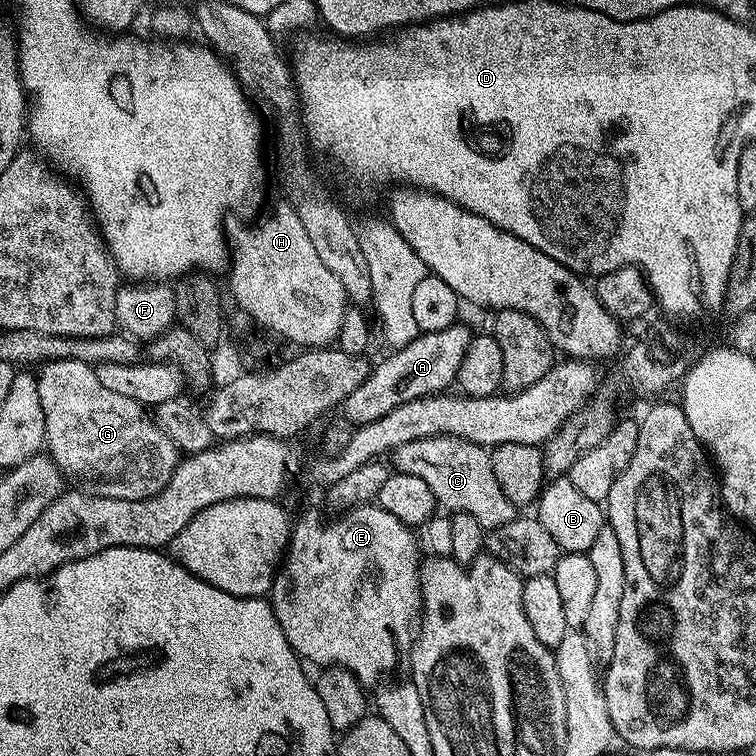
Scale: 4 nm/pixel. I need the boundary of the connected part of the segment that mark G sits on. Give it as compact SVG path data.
M50 361L41 363L38 370L36 385L46 418L46 452L55 461L65 481L72 483L73 480L76 483L73 485L81 492L127 500L150 498L170 482L182 456L174 442L162 434L145 405L134 402L134 398L106 390L106 386L98 382L95 367L86 362Z

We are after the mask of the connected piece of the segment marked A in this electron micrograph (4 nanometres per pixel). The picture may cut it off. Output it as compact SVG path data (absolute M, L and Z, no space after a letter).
M463 322L451 324L446 330L420 332L413 335L407 344L401 344L380 365L369 371L366 382L354 390L342 405L343 419L352 426L368 424L382 414L390 414L402 402L414 402L424 396L434 396L451 389L456 384L456 375L466 356L474 332Z

